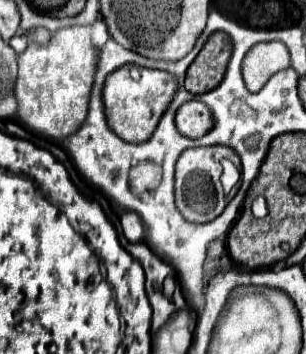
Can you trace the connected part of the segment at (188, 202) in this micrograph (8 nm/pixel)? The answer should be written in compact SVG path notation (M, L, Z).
M214 145L214 147L198 147L198 149L188 149L180 155L178 163L176 163L176 207L180 211L180 215L186 221L192 223L206 223L216 219L222 211L224 205L230 201L220 185L220 159L232 159L234 151L224 147L224 145Z

